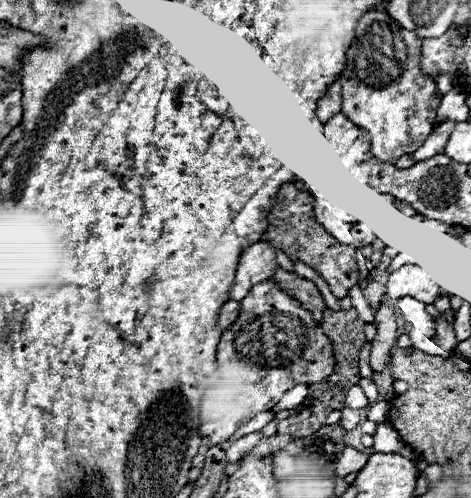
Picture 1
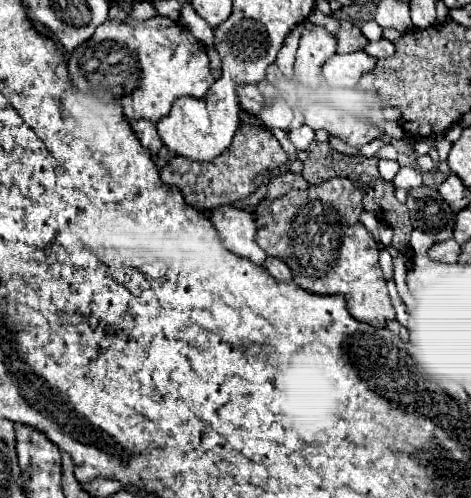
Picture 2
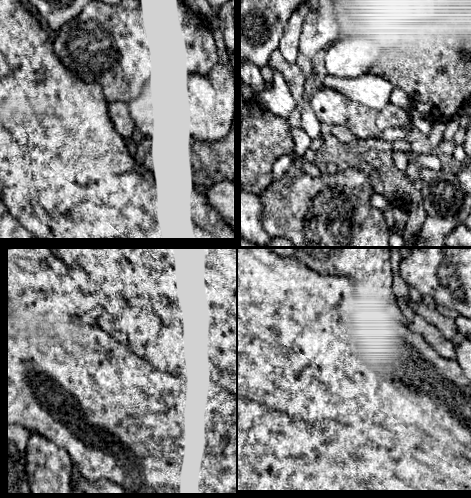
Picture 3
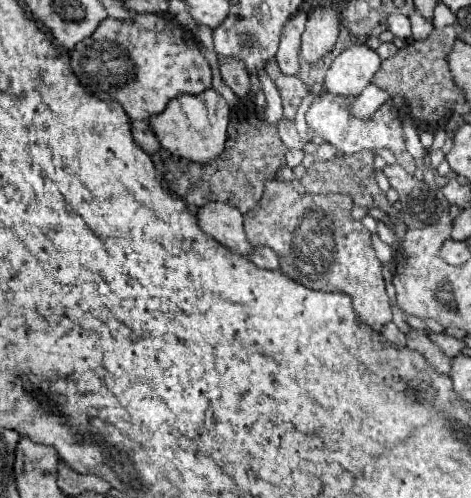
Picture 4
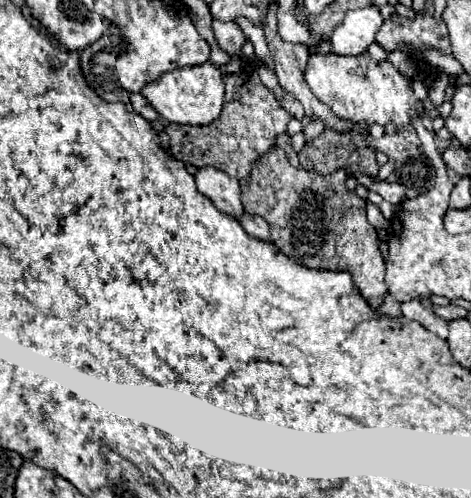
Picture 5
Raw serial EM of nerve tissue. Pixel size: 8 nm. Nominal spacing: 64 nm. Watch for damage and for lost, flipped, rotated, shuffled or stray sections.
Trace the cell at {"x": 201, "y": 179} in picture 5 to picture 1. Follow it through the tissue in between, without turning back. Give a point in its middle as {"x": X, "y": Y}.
{"x": 257, "y": 264}

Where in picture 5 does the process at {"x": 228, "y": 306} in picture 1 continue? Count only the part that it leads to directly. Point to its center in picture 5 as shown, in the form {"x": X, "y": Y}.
{"x": 259, "y": 228}

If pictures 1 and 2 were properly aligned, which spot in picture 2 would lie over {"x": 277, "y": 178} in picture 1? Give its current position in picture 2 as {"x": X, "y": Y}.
{"x": 152, "y": 181}

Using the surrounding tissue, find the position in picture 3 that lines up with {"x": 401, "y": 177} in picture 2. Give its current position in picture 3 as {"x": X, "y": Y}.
{"x": 418, "y": 163}

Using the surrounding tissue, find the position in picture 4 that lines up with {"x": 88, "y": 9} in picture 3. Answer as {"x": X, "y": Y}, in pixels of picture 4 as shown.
{"x": 103, "y": 28}

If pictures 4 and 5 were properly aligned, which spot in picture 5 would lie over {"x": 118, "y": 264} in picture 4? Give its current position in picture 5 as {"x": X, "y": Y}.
{"x": 127, "y": 261}

